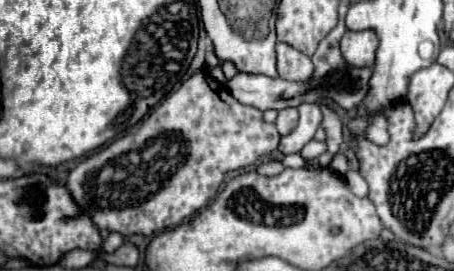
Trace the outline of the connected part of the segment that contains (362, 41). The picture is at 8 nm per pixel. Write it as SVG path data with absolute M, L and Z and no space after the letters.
M346 31L340 41L342 57L352 67L372 67L378 39L374 31Z

